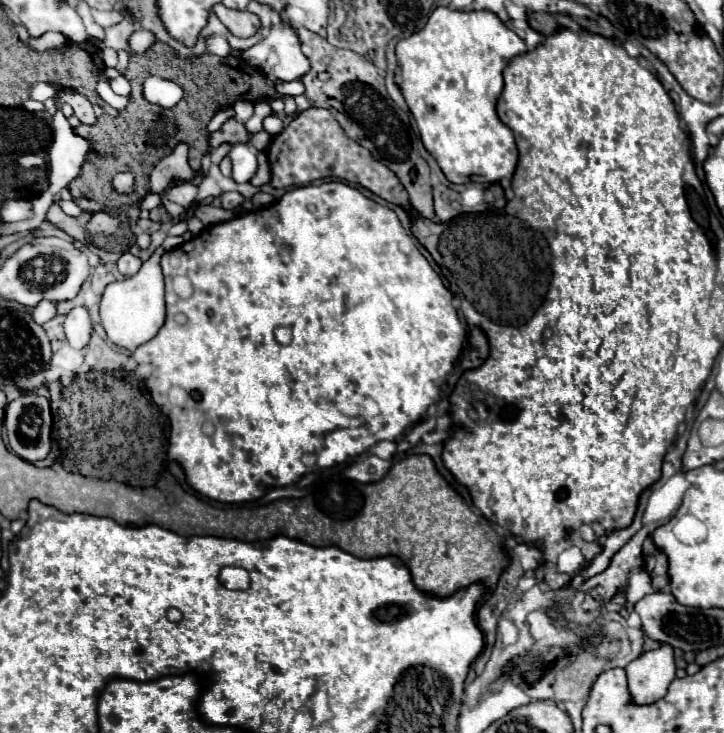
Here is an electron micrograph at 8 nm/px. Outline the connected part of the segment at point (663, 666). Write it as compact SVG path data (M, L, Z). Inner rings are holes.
M660 645L654 651L642 653L626 667L628 689L636 703L646 705L658 701L668 691L668 685L676 677L674 647Z

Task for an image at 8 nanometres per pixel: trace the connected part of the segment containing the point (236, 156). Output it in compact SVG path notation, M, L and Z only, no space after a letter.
M246 143L232 145L228 157L232 159L232 179L236 183L246 183L256 173L256 149Z

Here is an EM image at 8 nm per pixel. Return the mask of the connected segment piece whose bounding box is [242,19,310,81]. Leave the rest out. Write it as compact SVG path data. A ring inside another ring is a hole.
M286 19L272 25L268 35L244 51L242 57L264 75L282 81L302 79L302 75L310 69L308 59L300 49L298 31Z

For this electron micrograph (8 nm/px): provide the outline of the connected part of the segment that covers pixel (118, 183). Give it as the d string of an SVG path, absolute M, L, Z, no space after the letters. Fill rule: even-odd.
M118 173L114 179L112 179L112 183L114 183L114 189L120 193L120 195L128 195L128 193L132 193L134 191L134 175L132 173Z

